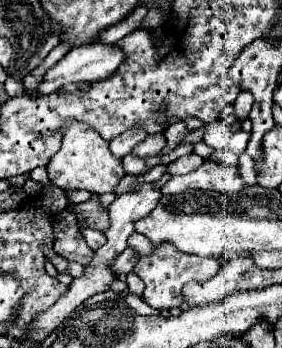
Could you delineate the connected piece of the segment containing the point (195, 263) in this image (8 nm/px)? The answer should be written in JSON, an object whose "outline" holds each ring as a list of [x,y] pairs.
{"outline":[[[162,243],[160,247],[156,247],[154,255],[150,257],[142,257],[136,267],[134,273],[144,281],[146,289],[144,289],[144,301],[154,307],[154,309],[172,309],[172,307],[180,307],[182,299],[182,287],[188,281],[206,281],[210,277],[216,275],[216,271],[220,269],[218,259],[214,257],[198,257],[198,255],[188,255],[188,253],[180,253],[174,245],[170,243]]]}

